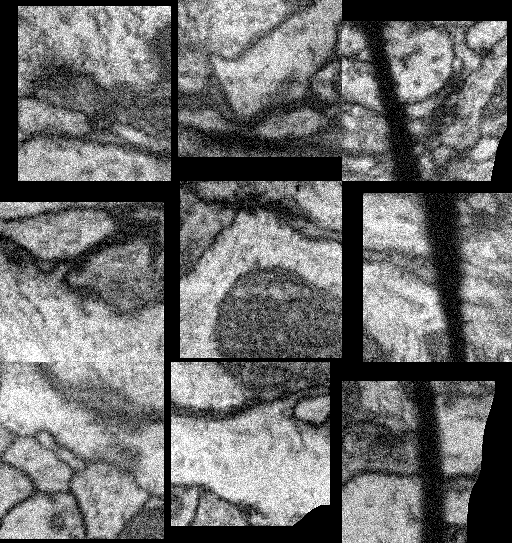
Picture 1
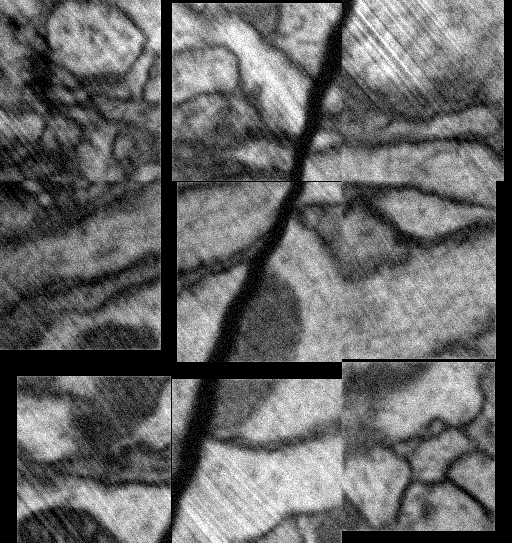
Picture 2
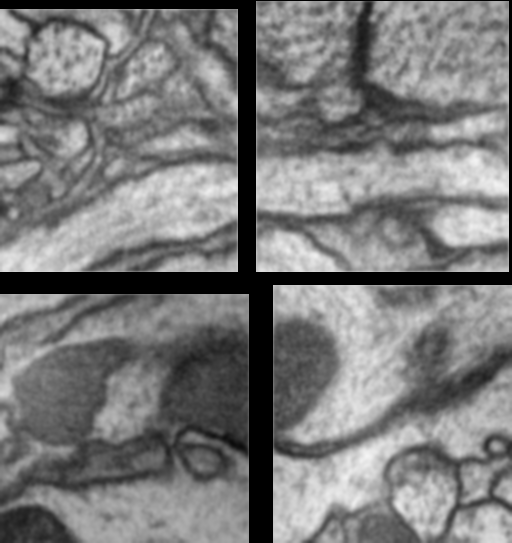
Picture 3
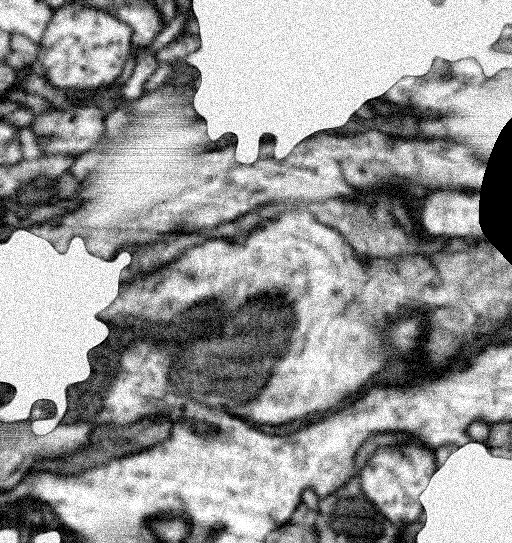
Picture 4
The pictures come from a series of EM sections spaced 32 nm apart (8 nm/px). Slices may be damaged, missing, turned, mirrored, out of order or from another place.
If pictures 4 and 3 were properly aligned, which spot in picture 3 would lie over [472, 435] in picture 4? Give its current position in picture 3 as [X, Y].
[493, 449]

